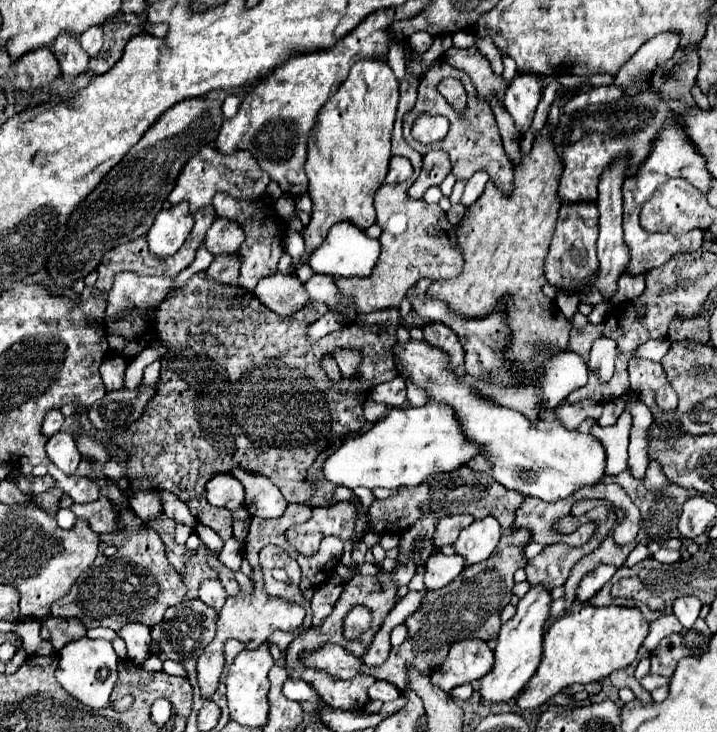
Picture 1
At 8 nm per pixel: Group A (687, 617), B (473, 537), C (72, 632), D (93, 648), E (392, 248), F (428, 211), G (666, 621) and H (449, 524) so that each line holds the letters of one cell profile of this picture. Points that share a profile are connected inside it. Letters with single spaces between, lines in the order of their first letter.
A
B
C
D
E F
G
H

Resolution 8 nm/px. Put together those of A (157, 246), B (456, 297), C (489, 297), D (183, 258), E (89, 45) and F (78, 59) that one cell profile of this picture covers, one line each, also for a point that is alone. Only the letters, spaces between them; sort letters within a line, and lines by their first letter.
A
B C
D
E
F

